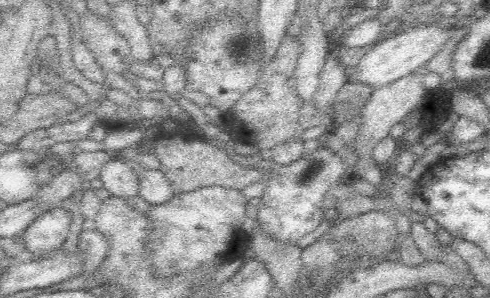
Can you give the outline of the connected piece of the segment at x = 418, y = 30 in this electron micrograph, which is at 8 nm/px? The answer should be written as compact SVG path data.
M429 25L429 27L415 27L401 35L393 35L381 43L377 41L369 48L371 51L359 59L359 65L355 65L354 81L348 85L356 87L371 85L371 88L374 89L394 83L397 79L402 79L405 75L416 71L417 67L428 64L428 61L431 61L444 48L449 37L450 29Z

